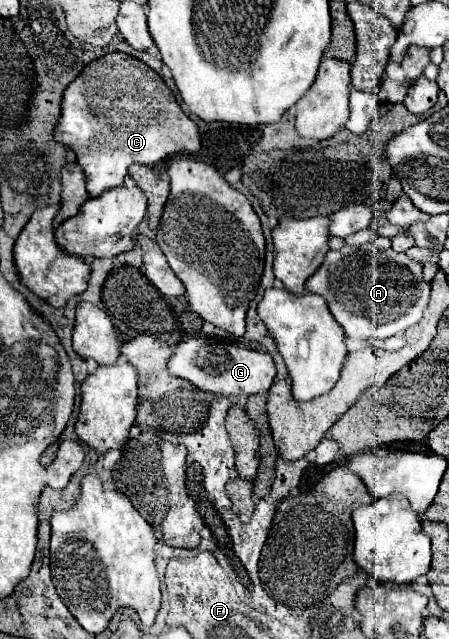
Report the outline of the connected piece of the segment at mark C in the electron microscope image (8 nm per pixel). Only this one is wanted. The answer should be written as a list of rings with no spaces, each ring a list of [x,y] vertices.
[[[112,52],[108,56],[102,56],[100,60],[94,60],[66,88],[62,100],[62,116],[54,128],[54,140],[74,150],[76,162],[86,176],[86,190],[90,198],[96,198],[116,186],[122,186],[130,164],[152,166],[170,154],[194,154],[200,150],[198,126],[182,112],[180,104],[176,102],[168,86],[162,82],[162,78],[156,72],[148,70],[148,66],[140,60],[124,56],[120,52]]]

